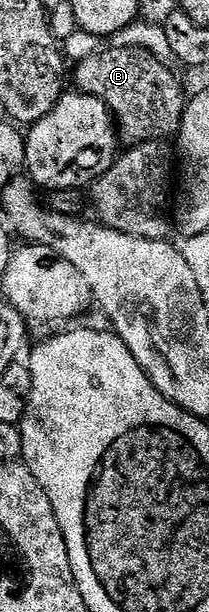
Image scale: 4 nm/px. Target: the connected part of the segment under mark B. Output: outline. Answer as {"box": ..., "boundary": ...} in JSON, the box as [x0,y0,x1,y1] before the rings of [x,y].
{"box":[72,48,188,146],"boundary":[[[103,48],[77,62],[72,69],[73,84],[75,81],[81,92],[100,99],[110,108],[123,146],[173,138],[182,126],[188,100],[177,75],[165,60],[152,56],[147,49],[113,48]]]}

